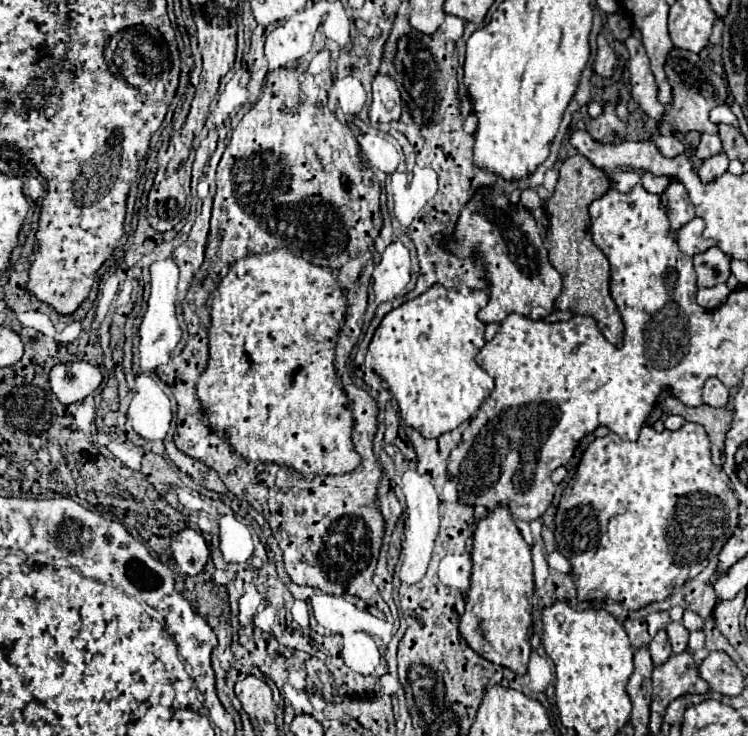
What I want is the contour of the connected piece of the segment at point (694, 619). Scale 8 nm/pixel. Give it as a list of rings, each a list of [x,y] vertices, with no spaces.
[[[686,610],[686,612],[684,612],[682,624],[684,624],[684,628],[690,630],[690,632],[694,632],[694,630],[704,630],[704,620],[702,620],[696,612],[692,612],[692,610]]]

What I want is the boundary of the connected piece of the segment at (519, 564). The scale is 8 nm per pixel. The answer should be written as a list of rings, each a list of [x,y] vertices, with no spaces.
[[[494,506],[488,514],[476,520],[474,528],[474,550],[472,550],[472,576],[470,588],[466,594],[464,614],[458,620],[460,634],[466,644],[482,658],[492,664],[504,666],[516,674],[526,674],[530,658],[530,624],[532,624],[532,596],[534,596],[534,576],[532,576],[532,548],[522,538],[520,530],[514,524],[514,516],[506,506]]]

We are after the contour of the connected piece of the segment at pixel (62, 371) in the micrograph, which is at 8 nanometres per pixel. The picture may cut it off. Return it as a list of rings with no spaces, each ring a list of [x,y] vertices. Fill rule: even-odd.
[[[88,362],[56,364],[50,370],[50,388],[64,406],[70,406],[94,394],[100,384],[100,370]]]

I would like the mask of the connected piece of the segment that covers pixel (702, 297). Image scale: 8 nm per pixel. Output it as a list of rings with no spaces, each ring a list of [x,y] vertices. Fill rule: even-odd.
[[[716,284],[712,288],[700,288],[696,300],[700,306],[710,310],[710,308],[718,308],[720,304],[724,304],[728,294],[730,294],[730,290],[726,288],[726,284]]]

